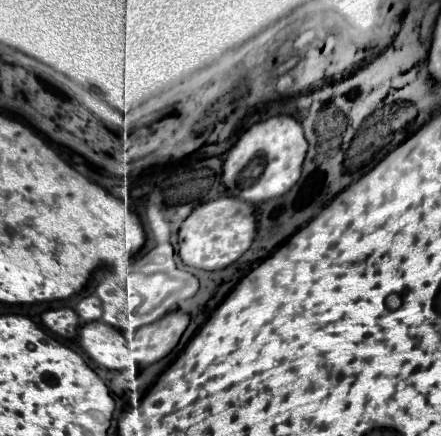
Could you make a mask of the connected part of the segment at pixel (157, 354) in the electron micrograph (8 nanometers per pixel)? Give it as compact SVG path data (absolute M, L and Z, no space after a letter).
M174 311L136 331L136 355L140 365L152 365L166 357L186 331L190 315Z

